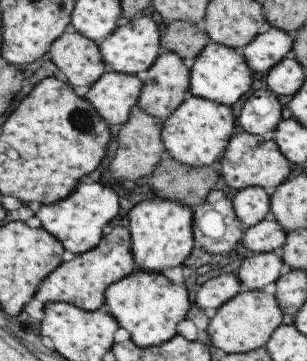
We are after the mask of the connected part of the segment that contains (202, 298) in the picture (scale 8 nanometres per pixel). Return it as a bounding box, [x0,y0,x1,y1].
[194,273,243,314]

